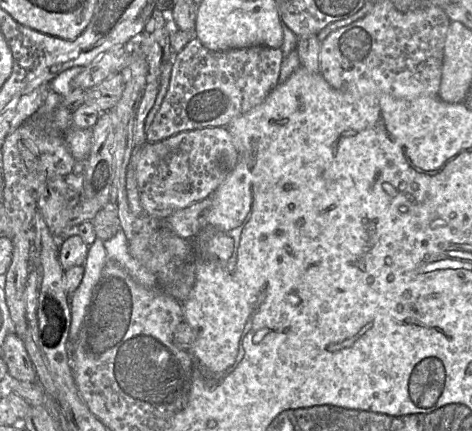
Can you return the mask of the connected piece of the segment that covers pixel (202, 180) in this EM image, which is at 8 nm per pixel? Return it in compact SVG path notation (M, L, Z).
M226 127L181 132L137 147L131 156L141 206L146 215L165 219L213 193L227 180L239 161L233 137Z

